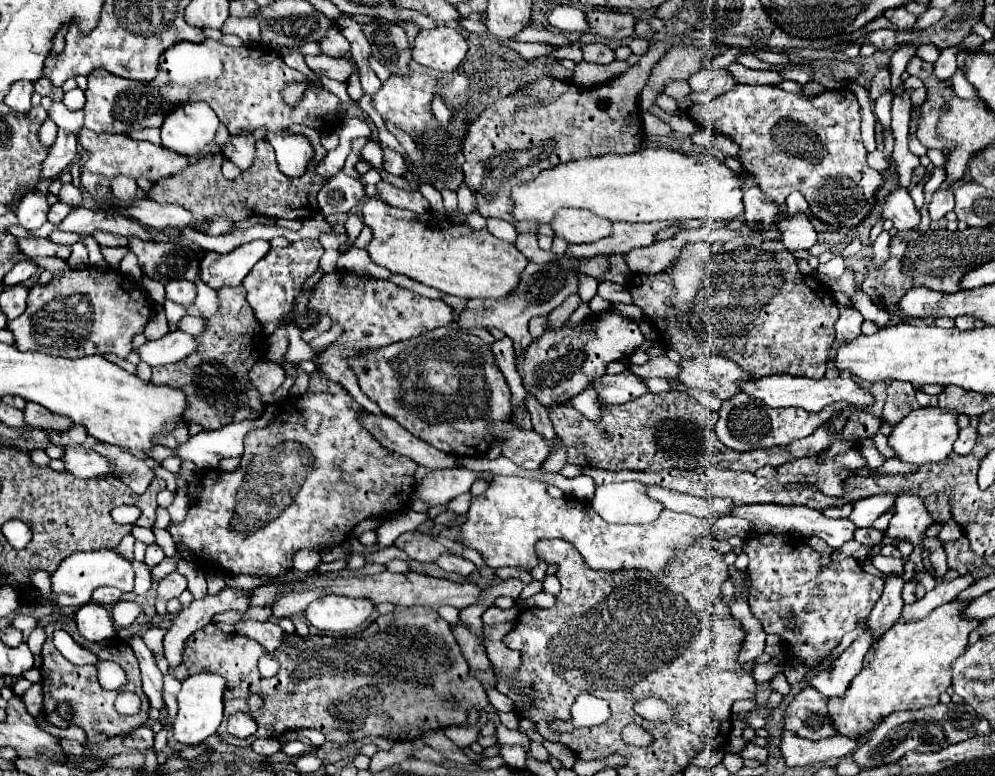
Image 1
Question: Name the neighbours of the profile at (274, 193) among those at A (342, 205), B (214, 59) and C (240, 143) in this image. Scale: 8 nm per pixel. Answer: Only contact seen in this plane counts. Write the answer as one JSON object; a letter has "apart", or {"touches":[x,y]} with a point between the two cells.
{"A":{"touches":[316,195]},"B":{"touches":[277,162]},"C":{"touches":[253,158]}}

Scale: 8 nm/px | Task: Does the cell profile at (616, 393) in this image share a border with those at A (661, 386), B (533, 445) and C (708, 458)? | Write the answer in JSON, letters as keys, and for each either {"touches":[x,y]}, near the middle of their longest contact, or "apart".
{"A":{"touches":[645,385]},"B":"apart","C":{"touches":[626,401]}}

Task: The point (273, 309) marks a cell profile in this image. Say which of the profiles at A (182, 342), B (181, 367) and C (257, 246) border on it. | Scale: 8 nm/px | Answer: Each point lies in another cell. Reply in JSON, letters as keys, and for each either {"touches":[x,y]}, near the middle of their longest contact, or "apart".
{"A":"apart","B":{"touches":[253,310]},"C":{"touches":[254,265]}}

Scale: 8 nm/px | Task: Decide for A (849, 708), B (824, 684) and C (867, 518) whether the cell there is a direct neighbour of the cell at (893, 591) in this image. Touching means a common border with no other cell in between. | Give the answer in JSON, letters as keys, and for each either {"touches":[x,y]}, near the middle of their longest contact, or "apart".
{"A":{"touches":[887,628]},"B":{"touches":[872,630]},"C":"apart"}

